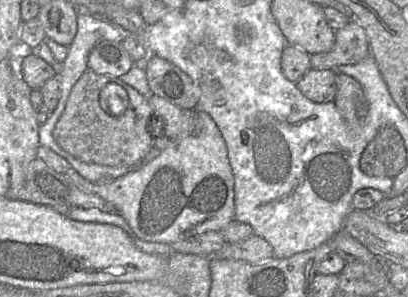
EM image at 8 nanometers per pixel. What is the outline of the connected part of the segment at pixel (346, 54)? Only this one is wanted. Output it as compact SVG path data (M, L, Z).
M351 19L343 28L335 31L335 43L331 50L310 55L311 68L336 69L341 65L354 65L370 54L364 29Z

